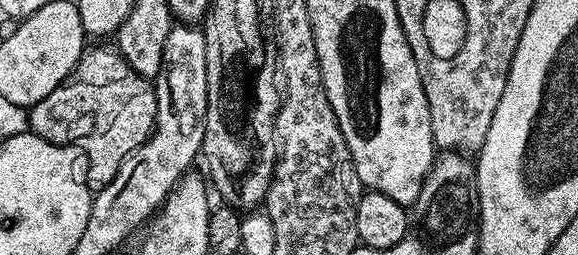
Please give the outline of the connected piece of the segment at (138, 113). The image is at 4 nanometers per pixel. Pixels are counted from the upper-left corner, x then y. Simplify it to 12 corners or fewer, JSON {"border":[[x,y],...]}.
{"border":[[109,47],[28,108],[32,134],[112,181],[157,126],[154,84]]}

